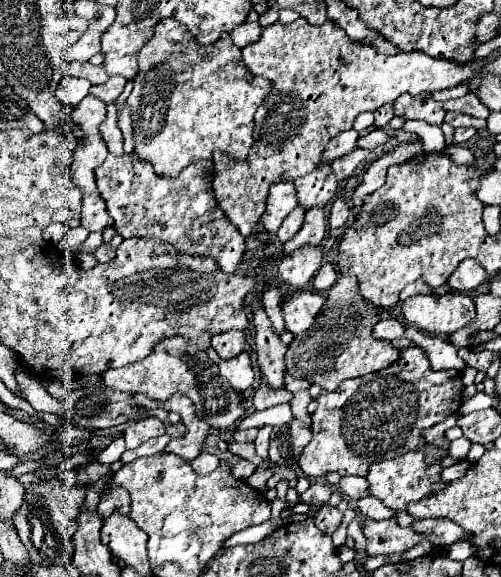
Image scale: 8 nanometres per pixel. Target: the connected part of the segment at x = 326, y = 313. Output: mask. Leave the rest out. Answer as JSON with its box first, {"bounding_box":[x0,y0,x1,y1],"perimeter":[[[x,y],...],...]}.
{"bounding_box":[285,275,401,391],"perimeter":[[[341,275],[329,289],[325,307],[321,307],[317,319],[313,321],[313,327],[297,335],[289,345],[289,351],[285,355],[287,371],[297,379],[305,377],[309,383],[315,383],[327,391],[335,391],[337,385],[345,379],[355,379],[397,363],[397,359],[401,357],[401,349],[393,347],[391,341],[375,339],[371,335],[373,327],[379,321],[381,309],[361,299],[357,277]]]}

